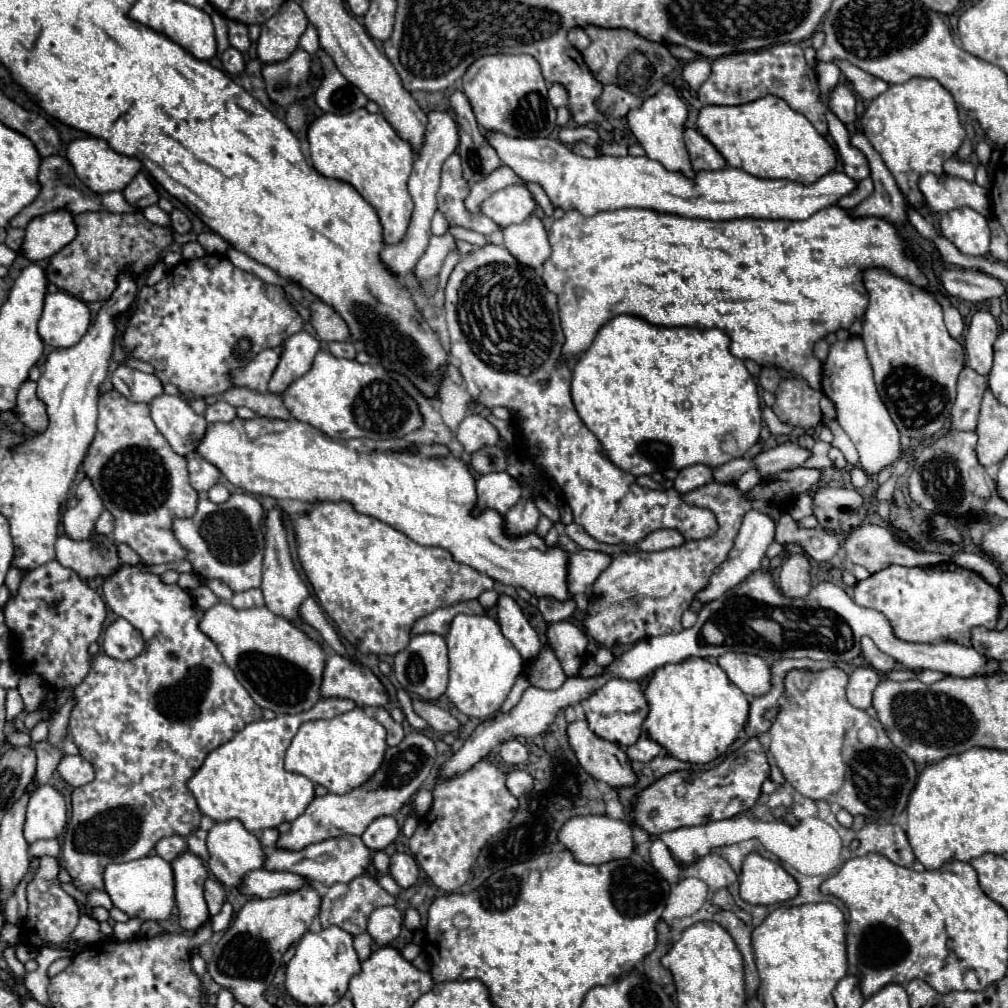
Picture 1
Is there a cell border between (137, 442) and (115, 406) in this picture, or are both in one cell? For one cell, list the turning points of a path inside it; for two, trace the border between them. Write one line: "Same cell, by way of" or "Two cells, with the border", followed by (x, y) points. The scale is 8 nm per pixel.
Same cell, by way of (137, 437)

